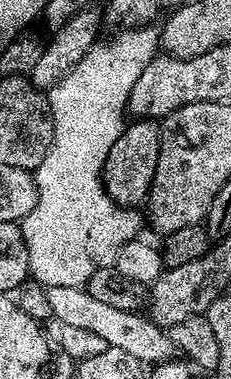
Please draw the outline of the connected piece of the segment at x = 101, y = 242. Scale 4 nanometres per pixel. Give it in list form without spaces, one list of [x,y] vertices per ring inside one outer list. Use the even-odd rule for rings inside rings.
[[[138,26],[142,28],[126,28],[123,32],[115,34],[111,40],[103,39],[101,42],[95,42],[88,50],[80,62],[76,62],[68,70],[68,74],[61,76],[54,87],[49,89],[48,99],[50,102],[50,113],[54,119],[54,137],[52,138],[52,146],[48,150],[48,154],[44,154],[44,162],[40,162],[40,166],[33,173],[34,181],[36,182],[36,190],[38,197],[36,198],[36,206],[32,206],[32,210],[20,222],[22,233],[24,234],[24,242],[28,246],[28,262],[30,263],[30,276],[39,284],[46,288],[52,286],[76,286],[83,287],[90,276],[96,273],[96,270],[101,268],[113,268],[116,258],[120,254],[120,246],[124,246],[130,240],[135,239],[139,235],[138,232],[142,228],[142,220],[144,224],[144,216],[138,208],[123,208],[121,204],[117,204],[108,195],[106,189],[102,186],[102,167],[108,158],[108,150],[112,150],[112,142],[116,142],[116,138],[120,138],[124,127],[124,121],[128,116],[126,103],[132,94],[132,86],[136,86],[136,78],[140,78],[140,74],[144,74],[144,66],[148,66],[148,62],[152,62],[155,56],[160,52],[160,36],[157,31],[149,32],[146,26]]]

